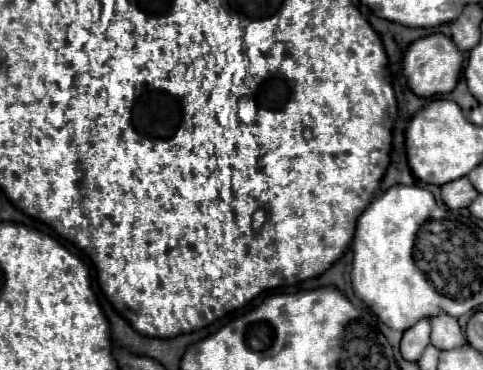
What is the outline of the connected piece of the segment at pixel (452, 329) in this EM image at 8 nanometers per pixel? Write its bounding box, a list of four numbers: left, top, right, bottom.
[431,314,467,350]

